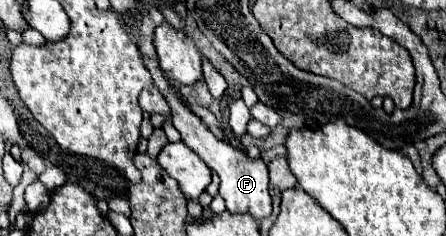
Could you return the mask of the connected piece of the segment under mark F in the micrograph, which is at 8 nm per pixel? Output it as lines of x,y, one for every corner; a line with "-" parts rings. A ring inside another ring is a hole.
144,16
144,26
140,26
140,34
136,34
136,38
132,38
132,40
140,48
144,64
150,70
154,84
158,84
158,90
162,92
162,96
170,104
172,124
182,134
182,142
188,144
204,160
204,164
220,176
220,196
226,202
226,210
246,212
256,220
270,216
272,200
270,200
270,194
268,194
268,168
266,168
264,160
262,158
248,158
242,150
236,150
234,146
218,140
208,130
208,126
184,106
184,102
174,94
170,82
164,78
164,72
158,68
158,58
156,58
156,50
154,50
154,44
152,44
152,36
154,36
154,22
148,16

